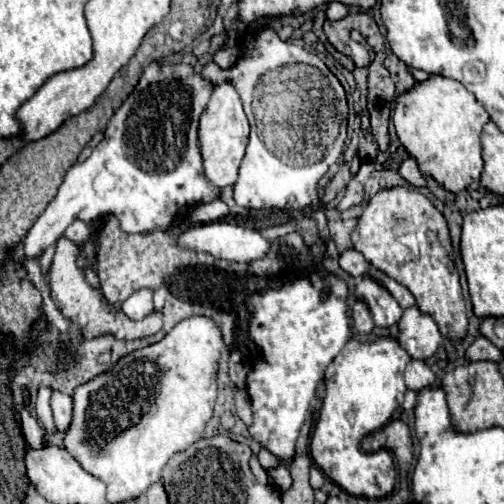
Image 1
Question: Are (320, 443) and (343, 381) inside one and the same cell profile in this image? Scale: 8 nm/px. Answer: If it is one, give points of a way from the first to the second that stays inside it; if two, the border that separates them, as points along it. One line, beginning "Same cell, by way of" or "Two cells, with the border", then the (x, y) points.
Same cell, by way of (317, 440), (335, 419)

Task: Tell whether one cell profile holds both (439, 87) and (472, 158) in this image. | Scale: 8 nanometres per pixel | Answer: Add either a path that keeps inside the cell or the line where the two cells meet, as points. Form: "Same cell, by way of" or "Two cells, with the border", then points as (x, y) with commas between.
Same cell, by way of (459, 122)

